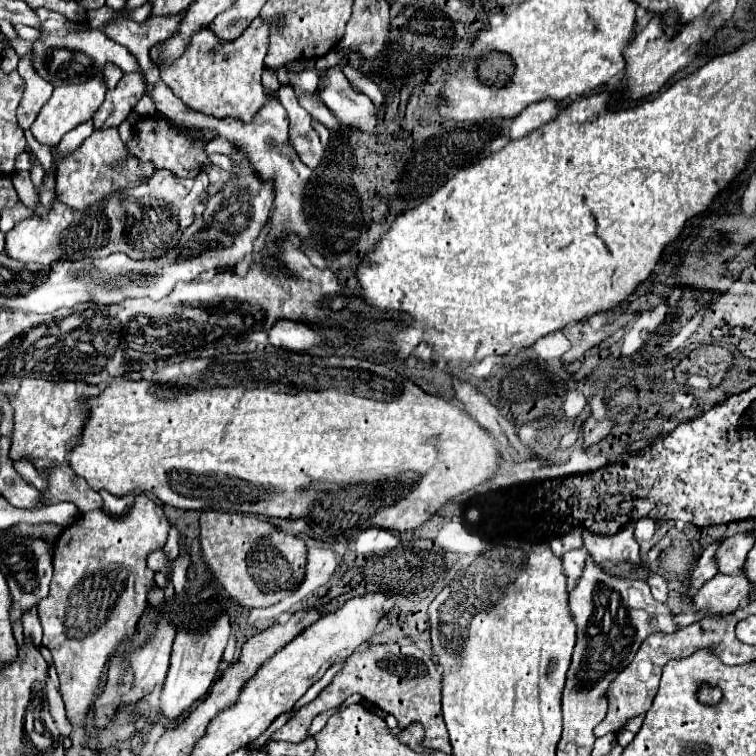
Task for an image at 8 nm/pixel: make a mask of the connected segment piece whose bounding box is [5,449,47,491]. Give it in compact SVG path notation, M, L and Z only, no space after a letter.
M5 449L5 461L13 463L15 470L25 479L25 481L31 483L38 491L45 490L47 487L47 482L44 480L36 469L27 461L27 459L21 459L19 461L11 461L8 455L9 449Z

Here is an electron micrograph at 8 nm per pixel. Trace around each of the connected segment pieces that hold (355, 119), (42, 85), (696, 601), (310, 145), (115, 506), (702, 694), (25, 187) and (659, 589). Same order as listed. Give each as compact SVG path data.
M339 67L321 69L319 79L323 83L319 83L317 93L339 121L351 127L367 127L369 135L377 133L371 131L371 115L375 115L373 101L355 91Z
M19 59L17 71L19 71L19 77L25 81L23 99L17 107L17 119L23 129L29 129L31 123L35 121L35 115L41 111L43 103L47 103L47 99L51 97L53 85L41 79L39 75L35 75L35 69L31 67L29 59Z
M743 573L715 575L693 595L693 605L695 611L707 611L707 615L727 615L745 597L751 597L751 587Z
M281 87L279 89L279 101L287 109L289 115L289 143L297 151L299 159L311 167L319 167L325 147L321 145L315 129L311 127L311 115L297 103L293 89L291 87Z
M101 489L99 495L103 497L103 509L105 509L107 513L125 513L125 511L131 507L133 499L135 499L133 493L127 493L127 495L123 495L123 497L115 497L115 495L111 495L111 493L105 491L105 489Z
M705 685L705 687L699 689L699 701L701 701L701 703L705 703L705 705L715 705L715 703L719 703L719 699L721 699L721 691L719 691L717 687Z
M16 171L12 175L12 181L22 203L27 205L34 214L37 214L37 192L32 183L30 172Z
M649 573L647 577L647 583L649 583L649 589L653 593L653 597L659 601L659 603L665 603L667 601L667 581L655 573Z

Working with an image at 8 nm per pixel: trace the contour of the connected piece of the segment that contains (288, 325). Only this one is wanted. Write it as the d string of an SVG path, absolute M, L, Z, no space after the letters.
M293 319L275 321L269 331L269 341L271 345L285 349L309 349L315 345L323 345L323 337L317 331Z

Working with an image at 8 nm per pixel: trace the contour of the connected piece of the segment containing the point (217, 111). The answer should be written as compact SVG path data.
M255 19L247 31L233 43L221 43L211 35L211 31L201 29L193 33L183 55L171 63L159 61L161 79L193 111L211 115L215 119L223 117L239 117L243 121L251 121L255 111L265 103L265 91L261 85L263 59L269 47L267 39L267 23Z

